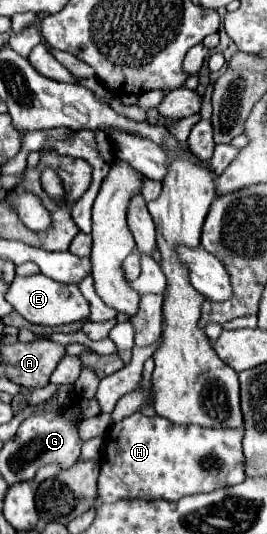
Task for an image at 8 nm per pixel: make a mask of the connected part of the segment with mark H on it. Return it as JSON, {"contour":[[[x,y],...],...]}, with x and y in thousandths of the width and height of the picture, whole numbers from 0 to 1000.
{"contour":[[[502,773],[427,792],[427,800],[397,815],[382,878],[367,893],[367,931],[390,942],[427,942],[457,934],[667,938],[697,927],[794,923],[831,912],[884,908],[921,897],[906,818],[914,803],[772,803],[749,796],[659,796],[599,777],[547,781],[532,773]]]}

